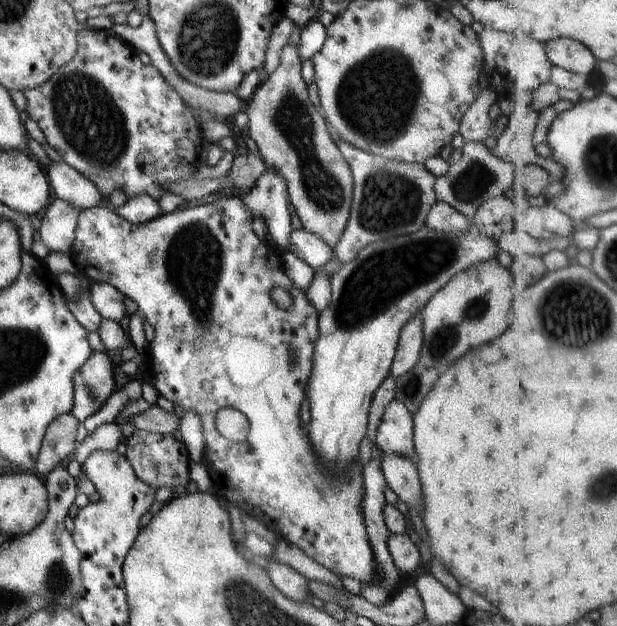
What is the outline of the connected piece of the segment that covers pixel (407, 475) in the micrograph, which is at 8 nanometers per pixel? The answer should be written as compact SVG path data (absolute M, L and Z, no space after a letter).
M386 454L382 458L380 470L384 474L387 486L389 486L402 502L420 511L424 508L422 502L422 484L418 478L415 463L406 456L398 454Z

